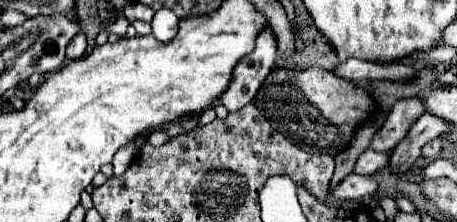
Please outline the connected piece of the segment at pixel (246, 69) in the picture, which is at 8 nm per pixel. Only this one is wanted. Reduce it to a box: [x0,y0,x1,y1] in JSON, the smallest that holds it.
[220,27,278,113]

